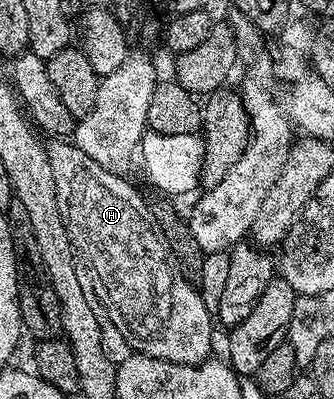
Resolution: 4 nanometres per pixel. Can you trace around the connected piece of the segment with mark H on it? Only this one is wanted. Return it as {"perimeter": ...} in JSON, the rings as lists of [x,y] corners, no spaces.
{"perimeter":[[[53,139],[48,142],[47,148],[51,172],[55,175],[55,195],[59,199],[59,211],[65,220],[67,235],[80,260],[93,274],[93,296],[105,308],[111,323],[119,327],[130,350],[183,365],[198,365],[208,361],[214,352],[214,318],[203,303],[200,292],[190,288],[177,272],[163,230],[154,223],[149,213],[149,201],[141,198],[140,191],[131,182],[125,181],[127,179],[124,176],[105,170],[74,143]]]}

